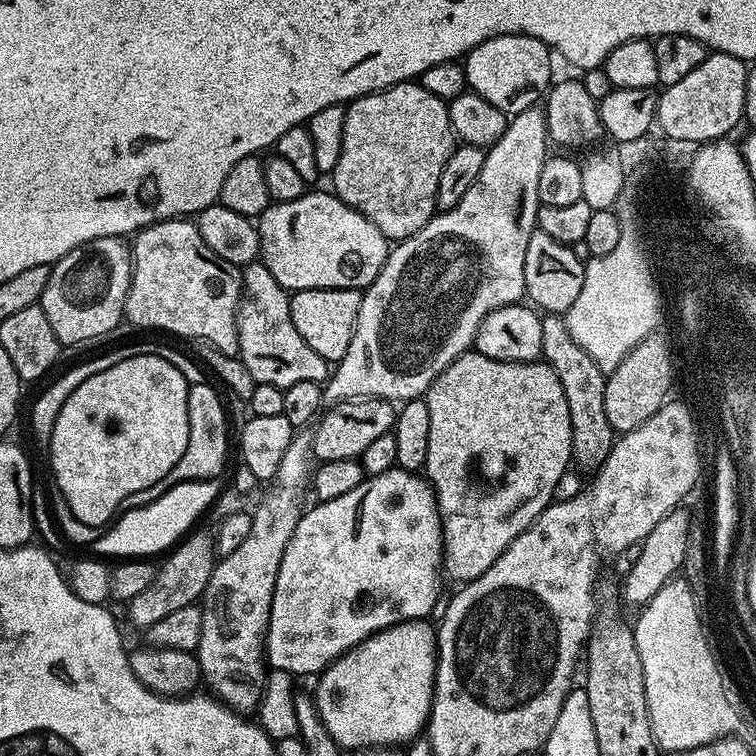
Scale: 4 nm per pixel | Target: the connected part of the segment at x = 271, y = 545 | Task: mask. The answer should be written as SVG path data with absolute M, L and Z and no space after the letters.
M311 427L301 428L293 435L290 446L286 446L286 455L278 465L278 474L271 485L272 493L260 500L257 508L251 509L250 535L238 545L234 554L219 557L216 569L210 574L210 582L202 597L202 638L196 647L197 660L200 661L200 674L203 683L209 684L211 691L223 700L229 708L235 708L241 714L251 713L251 708L260 700L264 692L264 637L268 634L268 623L274 602L274 586L278 582L278 570L282 566L282 554L286 554L286 542L294 534L301 516L306 511L304 492L309 491L314 471L314 431Z

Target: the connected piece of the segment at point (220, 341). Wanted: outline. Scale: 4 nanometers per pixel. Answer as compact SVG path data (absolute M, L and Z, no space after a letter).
M188 218L158 220L135 233L130 247L132 281L124 303L127 323L193 336L196 342L212 344L222 354L239 353L238 316L244 291L241 269L206 246L195 222Z

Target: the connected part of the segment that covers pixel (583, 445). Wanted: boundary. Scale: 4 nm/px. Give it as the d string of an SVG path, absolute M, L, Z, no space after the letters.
M548 314L542 319L542 360L550 365L554 374L558 374L558 382L562 382L562 394L566 394L566 407L570 410L570 426L572 427L572 454L575 463L585 464L589 470L595 470L603 464L610 454L614 443L614 433L606 418L606 374L598 370L598 362L570 338L568 321L563 315Z

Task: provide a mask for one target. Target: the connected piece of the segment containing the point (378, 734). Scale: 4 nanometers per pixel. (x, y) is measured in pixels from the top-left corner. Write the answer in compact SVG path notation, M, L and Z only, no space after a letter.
M427 619L407 620L392 628L383 628L319 673L320 685L314 691L316 709L341 749L400 746L415 740L425 729L428 715L432 713L432 686L436 678L437 629L428 623Z

